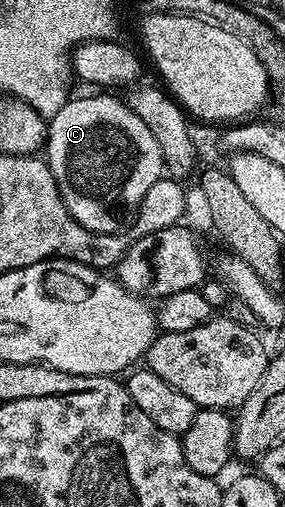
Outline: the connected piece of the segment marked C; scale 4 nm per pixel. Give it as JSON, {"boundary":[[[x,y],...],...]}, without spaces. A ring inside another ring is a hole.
{"boundary":[[[114,95],[75,96],[67,100],[60,111],[49,118],[44,146],[44,156],[56,179],[64,207],[68,207],[72,219],[76,219],[80,227],[93,233],[123,232],[144,195],[148,195],[152,183],[164,176],[162,148],[156,135],[148,131],[148,123],[131,111],[125,100],[118,98],[117,101],[110,96]]]}

